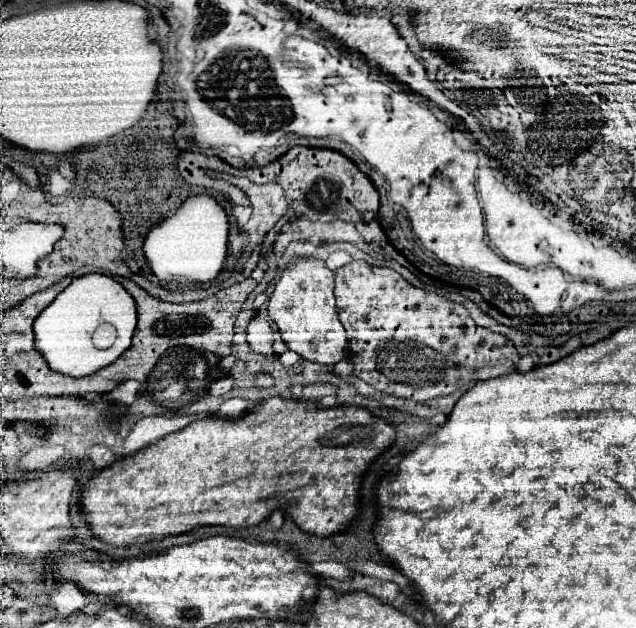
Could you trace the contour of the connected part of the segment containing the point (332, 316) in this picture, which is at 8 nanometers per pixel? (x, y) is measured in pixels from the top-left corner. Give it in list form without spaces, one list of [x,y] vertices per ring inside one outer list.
[[[298,258],[282,272],[268,306],[270,318],[276,322],[284,344],[304,360],[318,364],[338,364],[348,356],[348,338],[340,324],[334,302],[334,272],[322,260]]]

